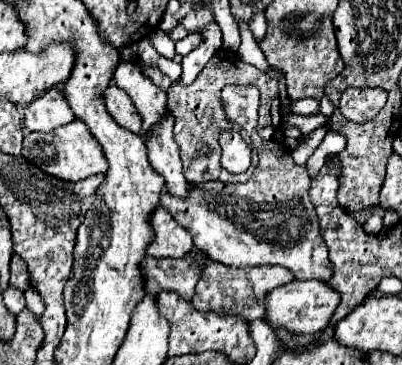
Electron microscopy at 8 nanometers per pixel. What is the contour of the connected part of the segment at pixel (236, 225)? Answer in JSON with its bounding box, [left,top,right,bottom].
[161,85,331,281]

